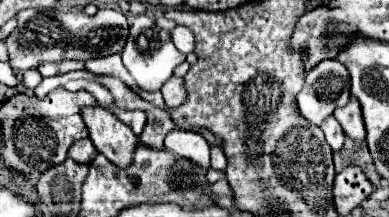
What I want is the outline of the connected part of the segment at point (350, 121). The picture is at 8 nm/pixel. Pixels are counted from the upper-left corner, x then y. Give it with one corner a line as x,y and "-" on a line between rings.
350,98
350,102
346,106
340,106
334,110
336,120
342,124
342,130
348,138
352,140
364,140
364,118
362,118
362,110
360,110
360,102
356,102
356,98

